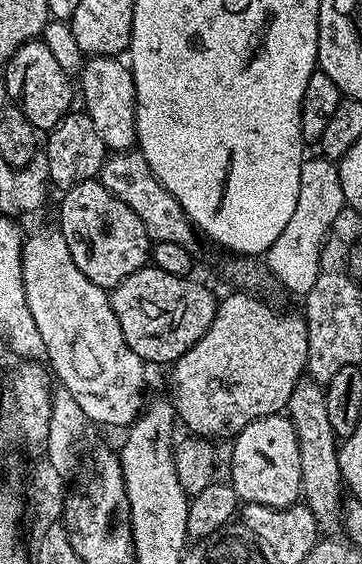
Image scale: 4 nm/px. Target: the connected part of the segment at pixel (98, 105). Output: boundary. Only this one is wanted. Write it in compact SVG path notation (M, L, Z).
M89 57L79 73L79 97L85 100L84 112L89 114L99 139L103 139L106 150L129 151L137 144L137 100L133 73L128 64L117 57Z

